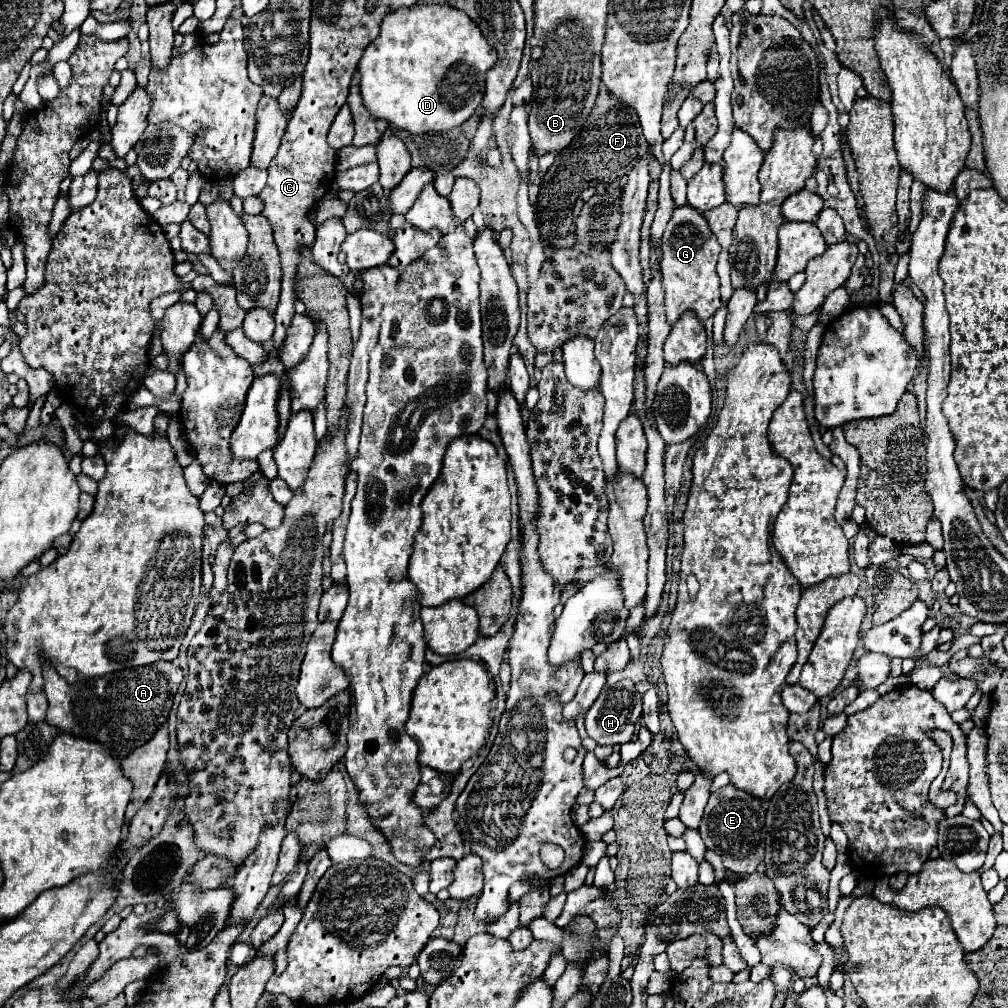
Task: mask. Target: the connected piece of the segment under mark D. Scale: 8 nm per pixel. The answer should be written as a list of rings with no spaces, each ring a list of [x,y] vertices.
[[[415,4],[411,8],[399,8],[399,10],[395,10],[395,12],[391,12],[391,14],[387,14],[383,18],[379,36],[375,40],[371,40],[371,44],[367,44],[367,48],[363,50],[363,56],[359,60],[359,66],[357,66],[357,72],[359,72],[359,92],[363,96],[363,104],[365,104],[367,112],[371,114],[371,118],[385,120],[387,124],[395,126],[397,130],[407,130],[411,134],[427,134],[427,132],[451,130],[451,128],[463,124],[467,118],[471,118],[471,114],[481,106],[481,96],[485,94],[485,72],[495,62],[497,62],[497,52],[493,52],[493,48],[489,46],[489,42],[485,40],[481,30],[473,24],[473,20],[469,20],[469,16],[465,16],[465,12],[455,10],[449,4]]]

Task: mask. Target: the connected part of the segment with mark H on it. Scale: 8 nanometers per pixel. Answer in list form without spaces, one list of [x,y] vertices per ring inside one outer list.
[[[621,680],[615,686],[605,686],[595,704],[585,716],[585,730],[599,746],[619,746],[631,740],[635,732],[635,722],[641,714],[641,694],[635,690],[631,680]]]

